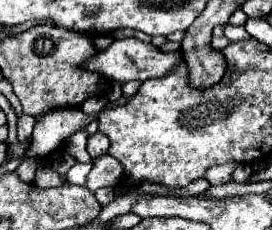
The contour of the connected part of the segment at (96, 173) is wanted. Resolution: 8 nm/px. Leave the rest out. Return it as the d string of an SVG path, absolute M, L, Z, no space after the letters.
M106 154L94 160L94 168L86 178L86 188L90 192L96 192L98 188L104 188L104 186L116 186L120 178L122 178L122 164L118 164L116 158Z

